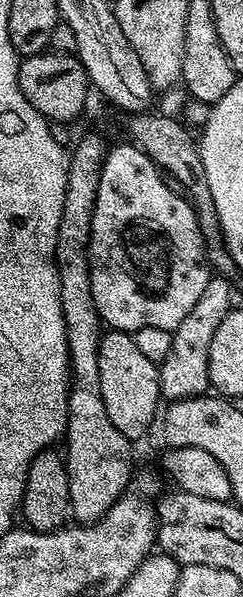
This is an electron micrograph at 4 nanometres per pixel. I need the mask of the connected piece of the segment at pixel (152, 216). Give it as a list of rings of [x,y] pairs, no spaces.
[[[112,145],[101,168],[91,243],[87,249],[91,261],[93,300],[99,309],[100,319],[112,330],[174,332],[181,320],[189,316],[193,304],[201,300],[201,292],[205,292],[205,284],[213,276],[207,251],[203,249],[203,233],[197,224],[195,209],[182,193],[172,189],[155,161],[138,146],[126,145]]]

